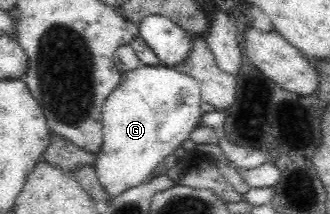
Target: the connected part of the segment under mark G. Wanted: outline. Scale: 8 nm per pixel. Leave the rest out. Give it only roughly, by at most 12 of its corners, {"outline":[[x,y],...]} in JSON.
{"outline":[[164,64],[121,75],[94,166],[109,198],[199,126],[200,85]]}

